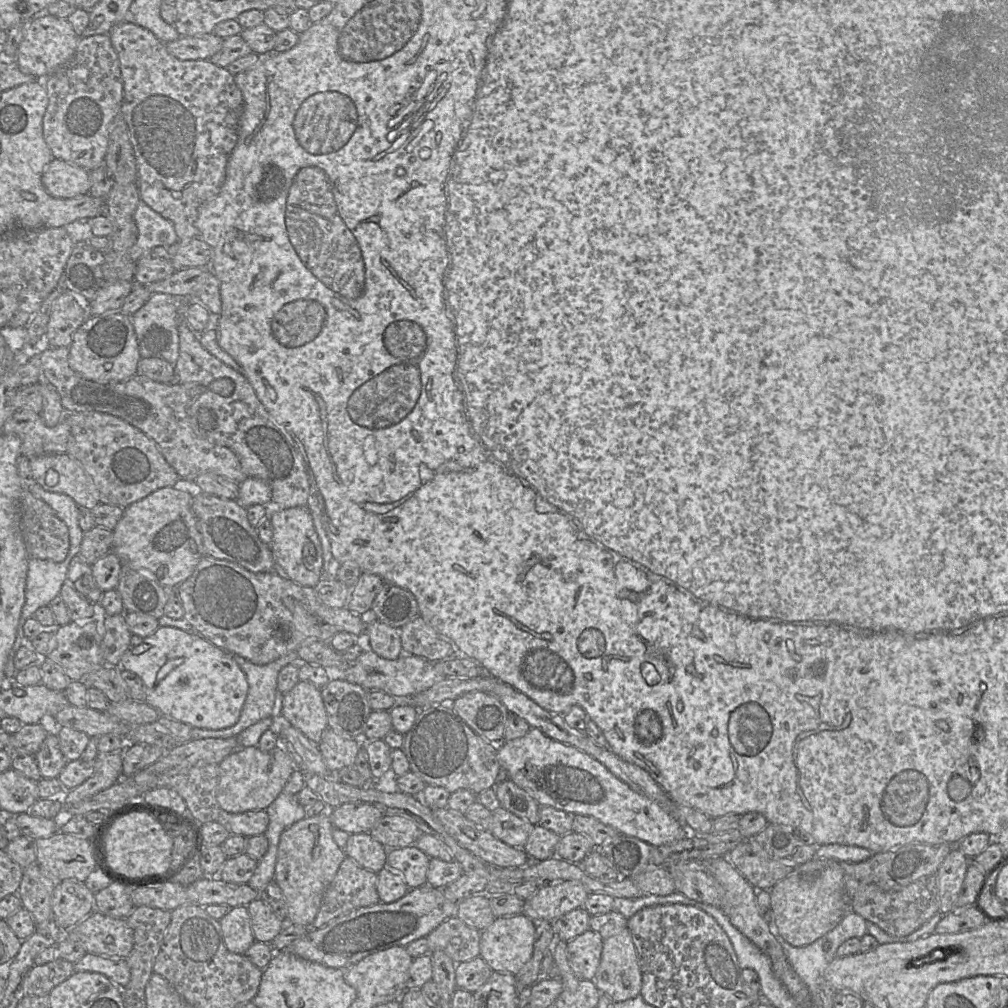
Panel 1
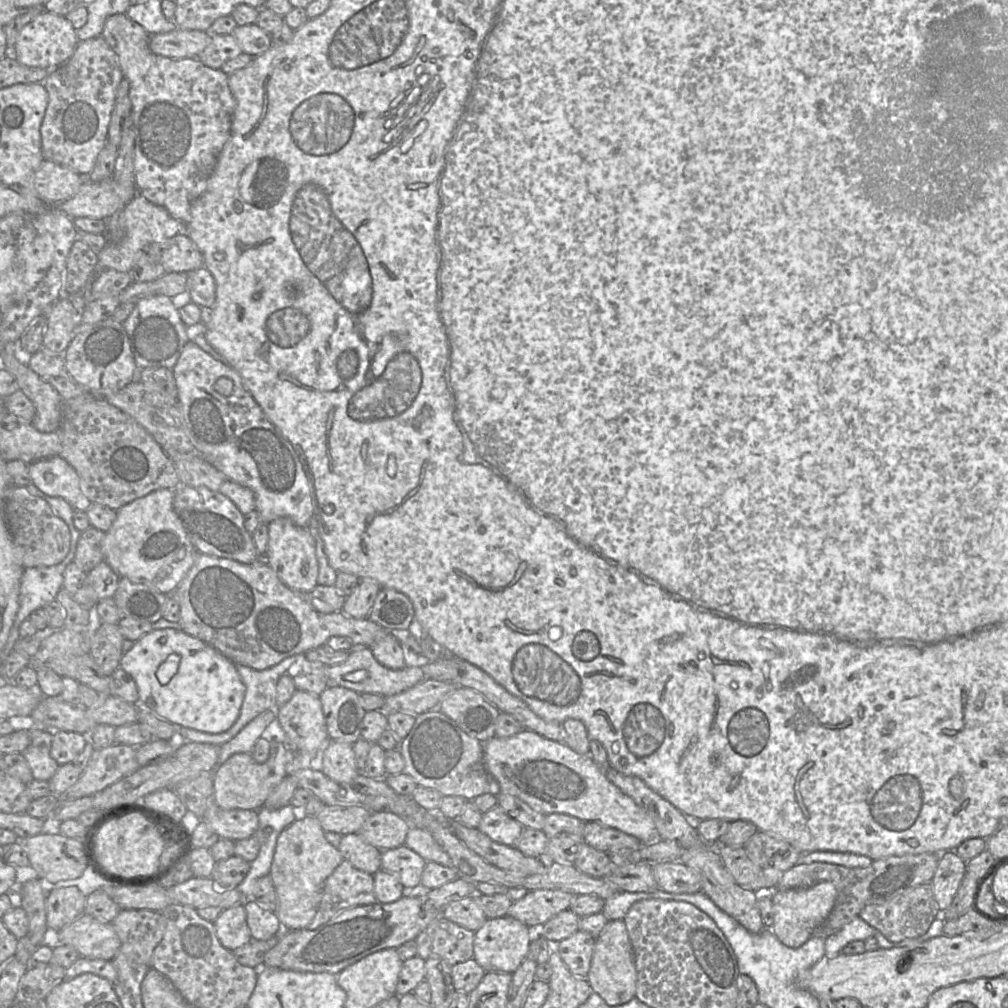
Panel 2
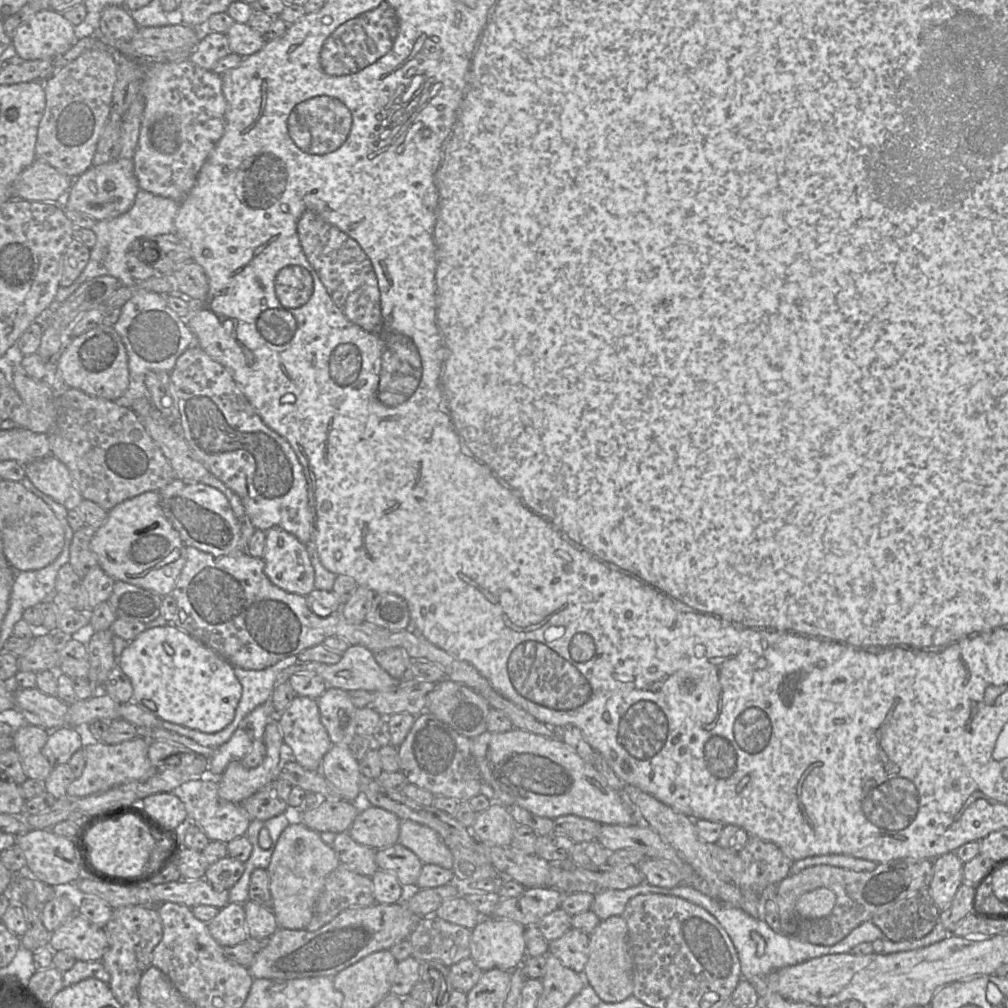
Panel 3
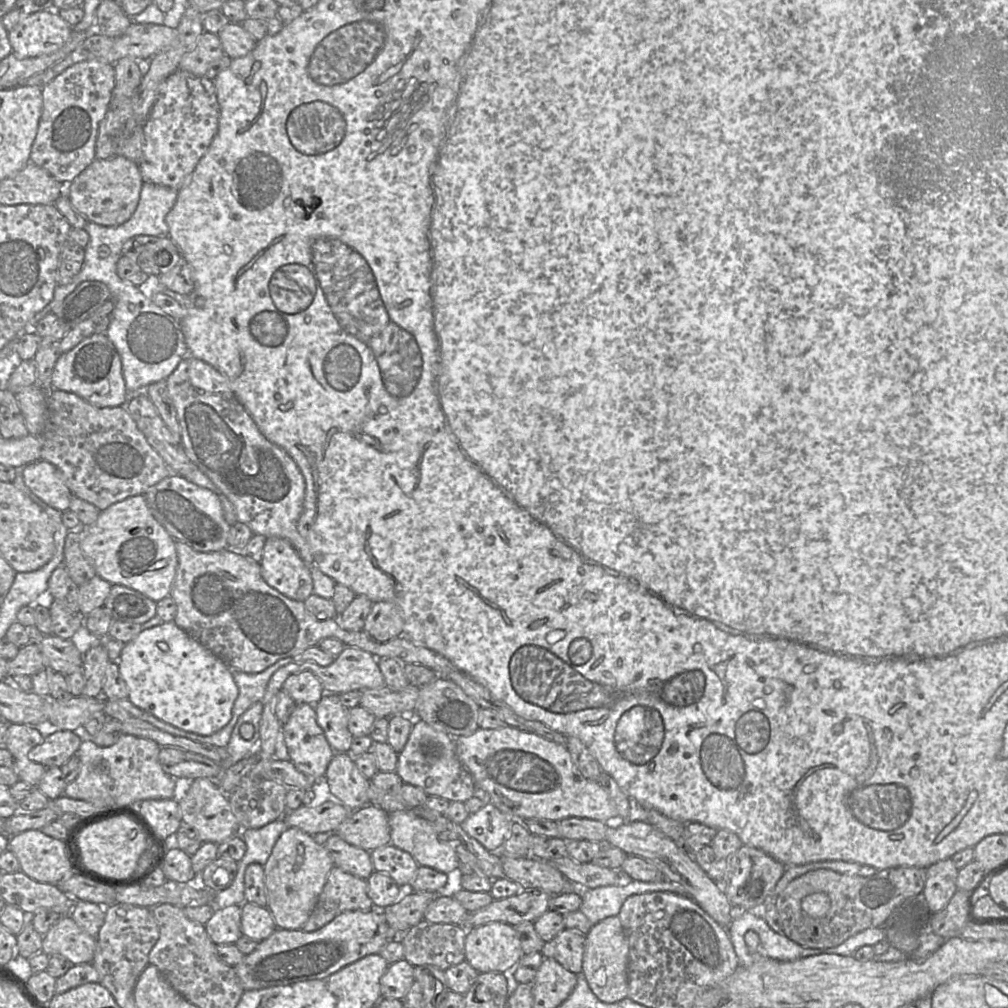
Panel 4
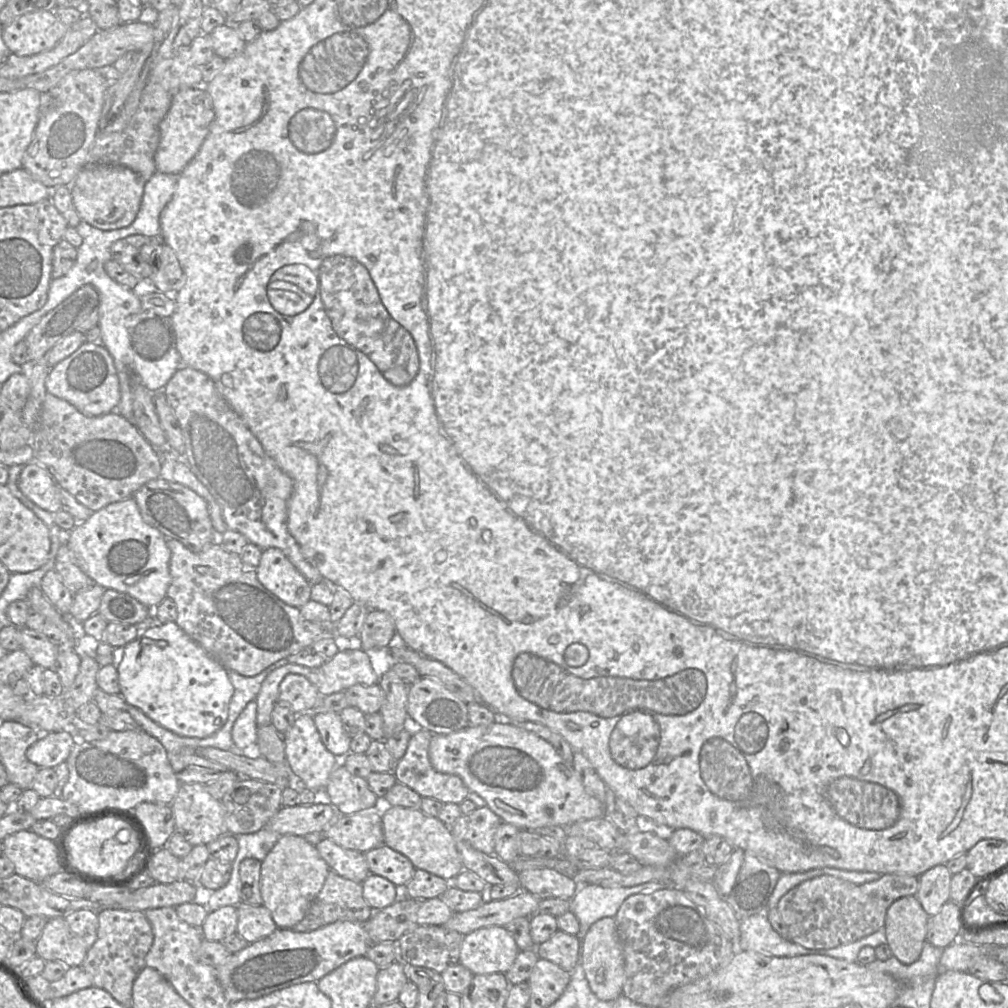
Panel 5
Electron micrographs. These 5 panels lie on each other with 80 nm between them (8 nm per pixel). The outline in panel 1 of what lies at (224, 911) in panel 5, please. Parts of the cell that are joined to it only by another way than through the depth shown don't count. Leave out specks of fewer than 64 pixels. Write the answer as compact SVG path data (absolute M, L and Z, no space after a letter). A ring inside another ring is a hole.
M247 906L231 908L219 921L227 949L232 953L244 955L256 941Z

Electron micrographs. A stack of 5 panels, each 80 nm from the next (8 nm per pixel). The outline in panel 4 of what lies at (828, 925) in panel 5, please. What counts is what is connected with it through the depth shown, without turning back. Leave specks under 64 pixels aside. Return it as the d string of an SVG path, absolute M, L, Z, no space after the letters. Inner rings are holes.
M898 866L878 870L870 876L843 874L825 868L806 872L793 879L775 900L782 933L803 947L826 949L839 946L868 928L883 927L896 907L923 891L926 869ZM816 892L825 893L831 902L830 909L822 917L811 917L801 908L801 900Z

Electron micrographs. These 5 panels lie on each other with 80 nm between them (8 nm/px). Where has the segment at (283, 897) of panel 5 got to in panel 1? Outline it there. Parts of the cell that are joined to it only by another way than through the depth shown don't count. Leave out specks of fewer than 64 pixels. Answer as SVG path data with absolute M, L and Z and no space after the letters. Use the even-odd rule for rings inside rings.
M327 811L314 817L305 817L284 830L280 836L274 881L285 898L287 924L311 927L324 893L346 857L332 838L333 829Z

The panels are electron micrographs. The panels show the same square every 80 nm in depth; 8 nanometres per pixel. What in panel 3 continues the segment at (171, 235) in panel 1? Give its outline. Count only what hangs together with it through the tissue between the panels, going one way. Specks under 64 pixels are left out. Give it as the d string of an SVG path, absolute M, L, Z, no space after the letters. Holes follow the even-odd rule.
M139 189L133 206L125 213L110 220L96 221L91 229L96 234L96 244L90 249L90 258L80 276L69 287L59 287L53 306L57 306L72 295L77 288L86 281L99 276L113 276L122 286L137 287L137 283L129 274L126 255L133 241L141 237L153 237L157 235L175 232L174 220L179 209L180 202L170 198L157 196Z

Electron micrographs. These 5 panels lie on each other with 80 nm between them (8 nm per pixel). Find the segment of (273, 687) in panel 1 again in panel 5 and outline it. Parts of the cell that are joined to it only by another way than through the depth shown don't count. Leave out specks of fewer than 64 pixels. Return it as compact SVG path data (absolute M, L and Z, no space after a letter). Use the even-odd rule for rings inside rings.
M287 658L280 659L274 664L268 666L261 673L251 677L243 676L233 670L228 670L228 677L234 687L234 694L230 701L227 722L235 723L246 705L250 701L256 699L265 678L272 671L287 663Z

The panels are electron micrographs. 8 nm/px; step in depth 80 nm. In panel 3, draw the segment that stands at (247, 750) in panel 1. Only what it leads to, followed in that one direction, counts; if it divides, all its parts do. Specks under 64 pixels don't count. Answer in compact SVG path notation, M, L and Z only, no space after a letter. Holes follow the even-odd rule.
M277 716L267 724L262 741L266 746L266 755L259 766L246 768L241 761L232 761L224 772L216 778L220 798L240 804L278 778L280 747L284 741Z

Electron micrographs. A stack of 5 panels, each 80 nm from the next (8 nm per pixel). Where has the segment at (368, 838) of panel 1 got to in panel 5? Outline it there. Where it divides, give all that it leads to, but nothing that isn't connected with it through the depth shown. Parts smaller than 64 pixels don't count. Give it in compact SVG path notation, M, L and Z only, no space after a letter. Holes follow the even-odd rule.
M326 837L315 847L330 870L346 879L363 883L370 874L365 853L342 848Z

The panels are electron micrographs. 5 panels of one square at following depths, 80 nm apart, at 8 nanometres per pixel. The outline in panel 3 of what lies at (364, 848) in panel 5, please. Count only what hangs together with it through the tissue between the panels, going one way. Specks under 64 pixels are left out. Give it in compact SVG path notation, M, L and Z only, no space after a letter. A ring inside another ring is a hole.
M363 805L348 829L351 838L374 850L398 843L400 819L392 812Z

